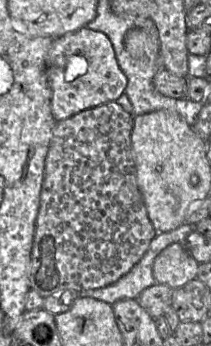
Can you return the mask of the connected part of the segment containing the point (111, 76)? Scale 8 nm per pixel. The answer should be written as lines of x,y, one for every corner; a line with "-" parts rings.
86,27
53,38
45,59
45,68
51,88
51,111
57,122
86,109
116,101
127,85
108,37

